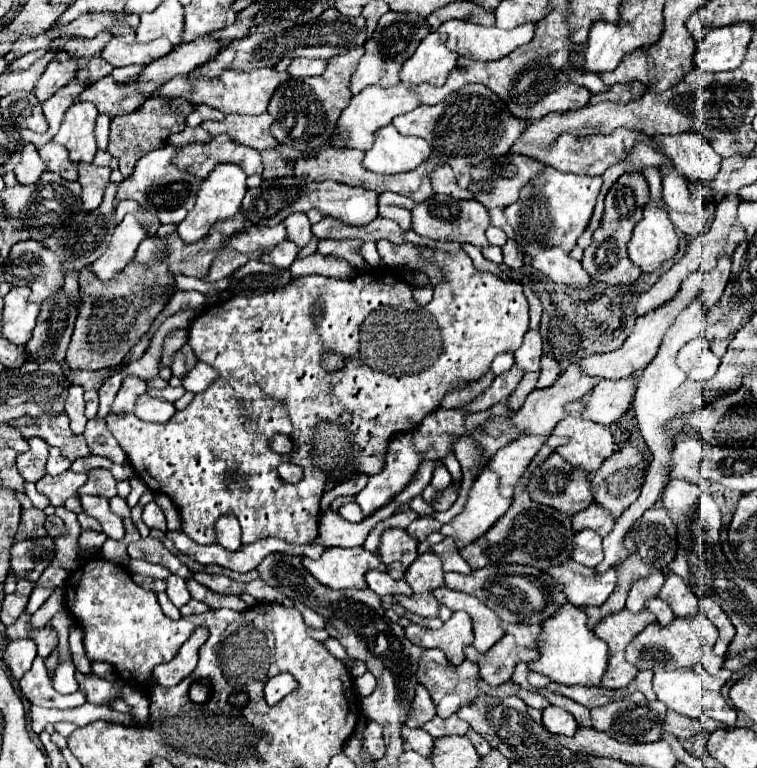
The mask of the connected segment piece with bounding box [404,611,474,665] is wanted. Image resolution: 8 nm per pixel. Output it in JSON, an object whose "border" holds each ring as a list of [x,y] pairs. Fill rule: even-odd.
{"border":[[[456,611],[440,629],[430,631],[422,625],[410,625],[404,629],[406,637],[416,643],[428,647],[438,647],[446,653],[452,665],[462,663],[464,657],[464,647],[472,645],[474,633],[472,633],[472,621],[466,611]]]}

